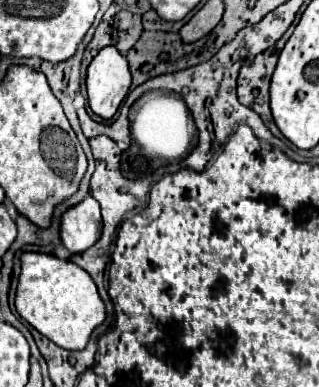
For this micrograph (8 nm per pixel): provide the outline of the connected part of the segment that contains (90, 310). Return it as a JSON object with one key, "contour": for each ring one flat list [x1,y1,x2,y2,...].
{"contour":[[22,252,22,272,16,288,16,310,40,334,66,350,82,350,92,330,104,322,106,308,92,276,72,260,44,252]]}

